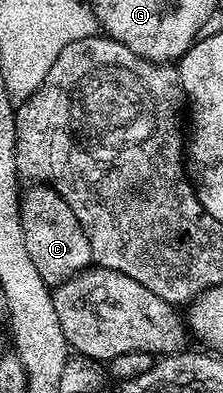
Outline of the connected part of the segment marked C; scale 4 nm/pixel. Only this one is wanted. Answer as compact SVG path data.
M43 183L32 184L28 189L31 190L22 194L19 203L19 218L25 231L25 247L33 258L37 271L41 271L41 279L54 287L92 264L89 239L81 223L77 223L73 207L69 207L69 203L61 199L56 189Z

